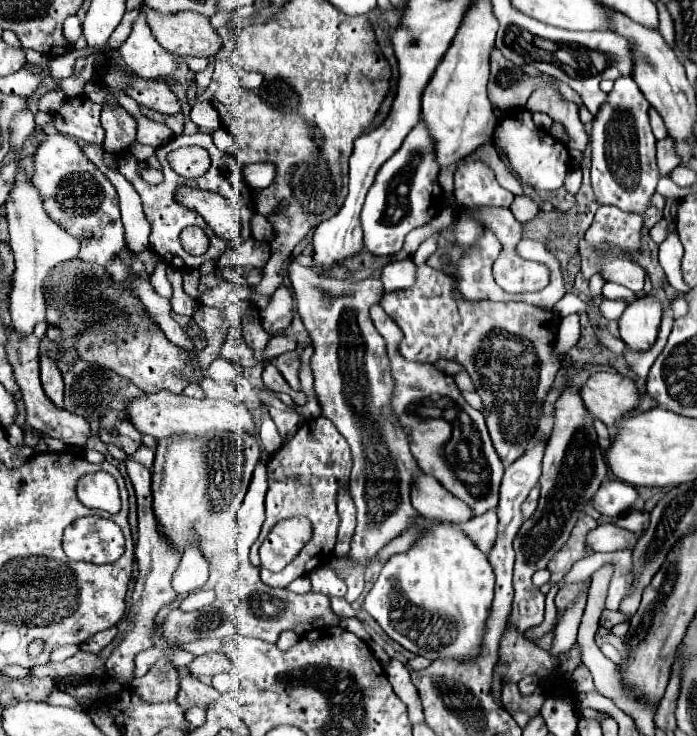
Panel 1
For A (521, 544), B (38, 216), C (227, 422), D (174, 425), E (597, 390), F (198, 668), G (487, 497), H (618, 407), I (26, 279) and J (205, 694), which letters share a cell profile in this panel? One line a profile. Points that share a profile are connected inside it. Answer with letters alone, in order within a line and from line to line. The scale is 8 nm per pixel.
A
B I
C D
E H
F
G
J

